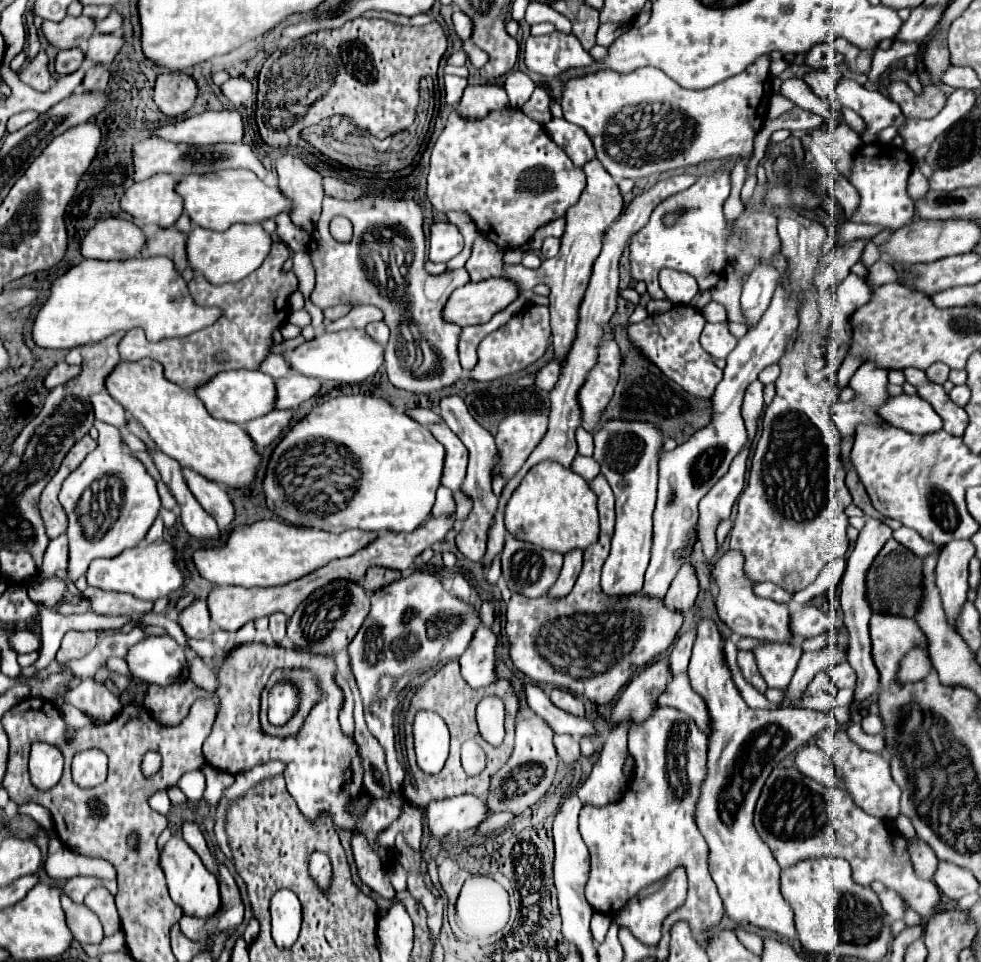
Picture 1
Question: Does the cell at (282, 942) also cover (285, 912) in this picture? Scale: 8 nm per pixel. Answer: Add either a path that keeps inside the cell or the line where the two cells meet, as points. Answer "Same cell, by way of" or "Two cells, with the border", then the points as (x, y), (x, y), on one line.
Same cell, by way of (284, 928)

